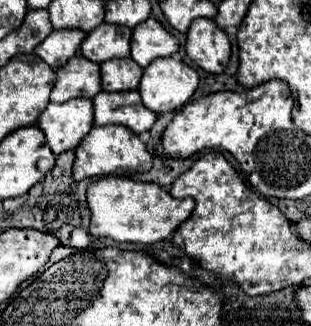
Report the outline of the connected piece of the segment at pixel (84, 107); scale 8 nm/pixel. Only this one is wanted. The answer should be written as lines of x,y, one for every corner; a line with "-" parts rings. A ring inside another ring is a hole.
83,97
65,103
49,103
37,125
55,155
71,151
93,127
93,103

